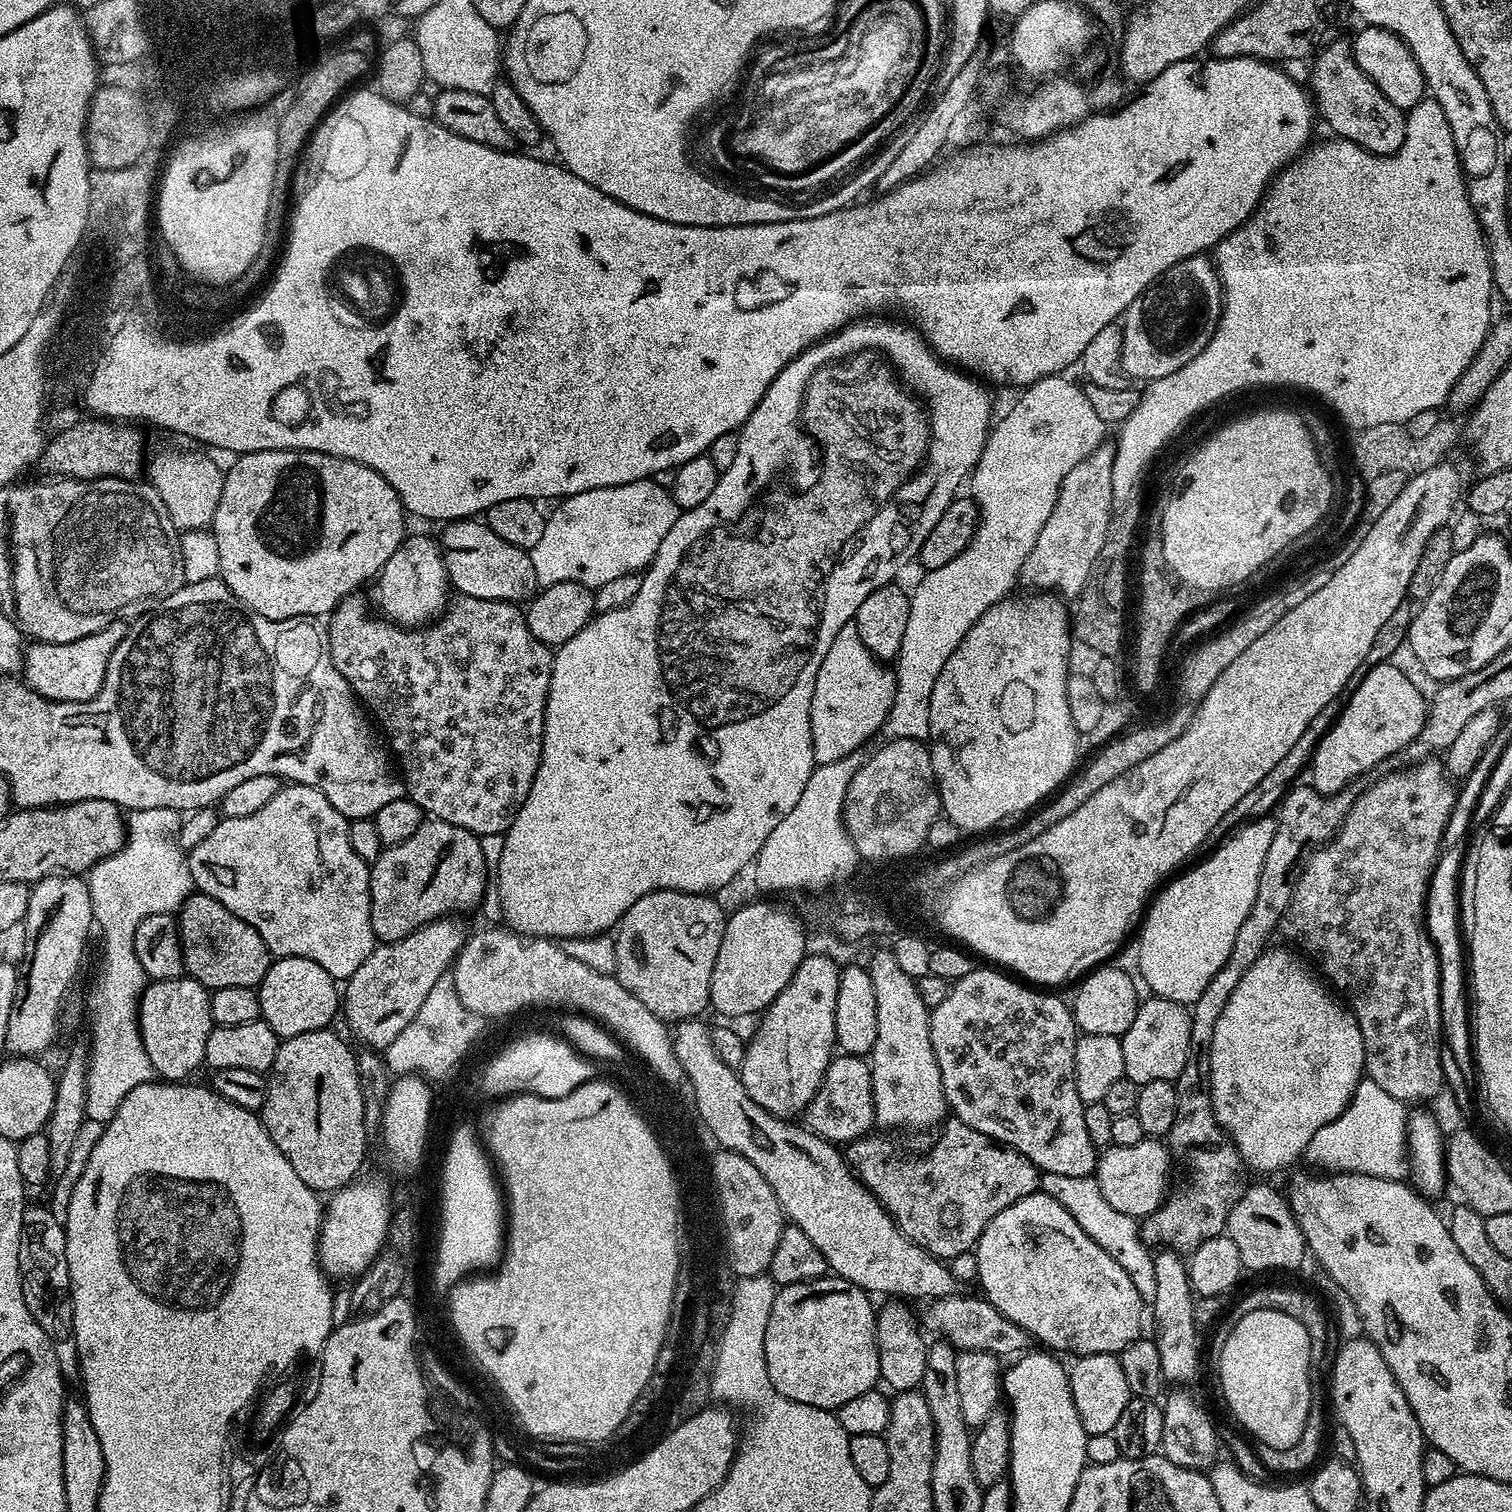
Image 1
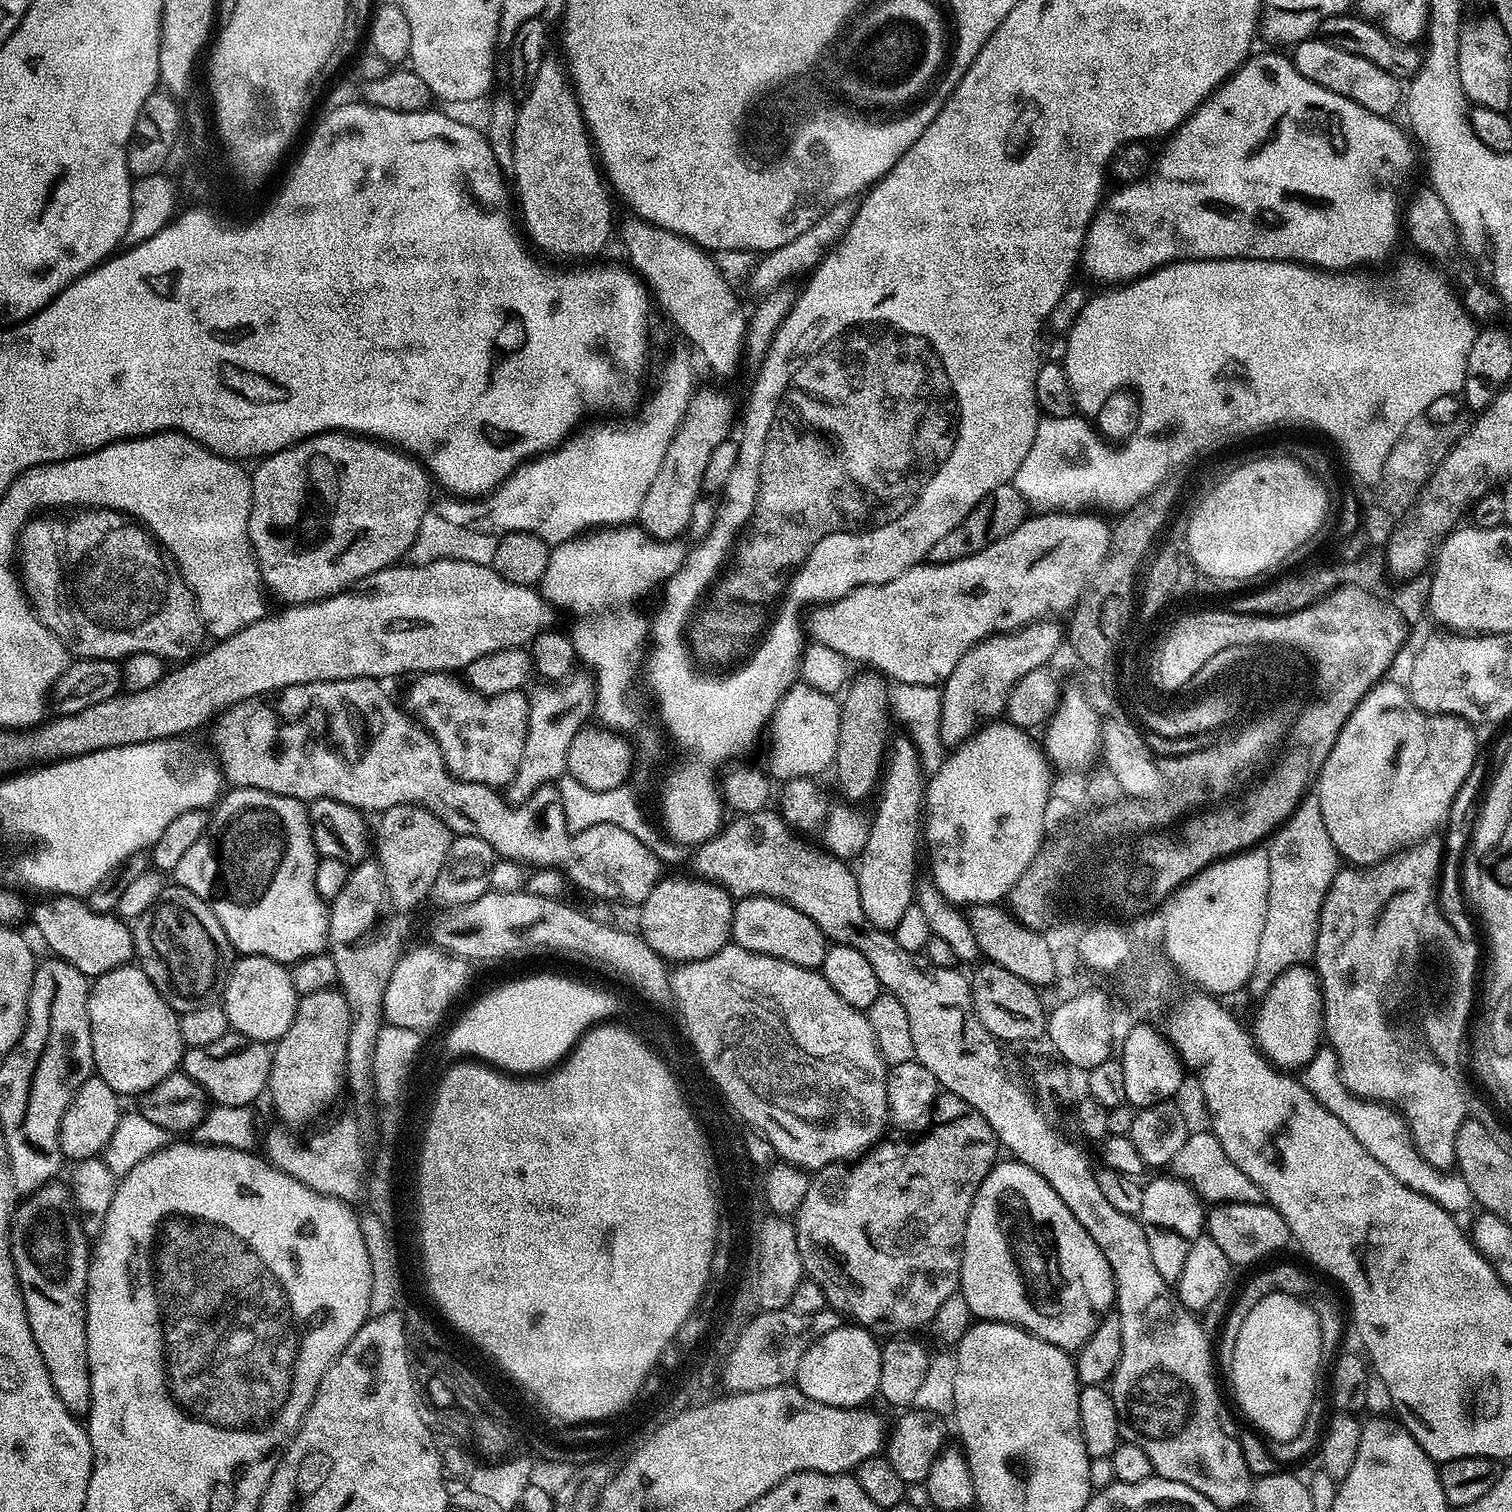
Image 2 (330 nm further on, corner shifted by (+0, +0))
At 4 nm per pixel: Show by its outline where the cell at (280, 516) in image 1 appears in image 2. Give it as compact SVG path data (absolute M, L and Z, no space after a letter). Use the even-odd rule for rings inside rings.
M320 432L309 440L302 440L299 444L292 444L272 456L265 456L259 461L256 472L252 477L252 509L250 510L250 526L248 537L252 543L252 553L260 567L260 579L265 589L272 592L288 606L297 604L315 604L328 596L336 596L340 592L347 592L362 578L374 574L383 568L391 568L397 562L403 561L404 555L410 550L414 538L418 534L418 526L422 526L422 514L426 514L428 505L433 499L433 481L430 479L428 469L416 459L415 456L401 450L396 446L389 446L375 438L369 438L350 432Z

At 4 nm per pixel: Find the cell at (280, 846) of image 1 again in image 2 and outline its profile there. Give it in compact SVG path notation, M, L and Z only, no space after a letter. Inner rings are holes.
M233 787L228 791L221 795L215 805L204 836L198 838L198 842L194 842L194 846L190 846L190 850L186 850L186 854L182 854L182 862L178 862L174 873L175 883L181 888L191 890L195 896L206 901L210 906L210 910L214 910L214 918L218 918L218 922L222 922L222 930L226 930L226 938L237 953L246 956L265 956L285 966L292 966L296 961L305 959L307 956L323 953L328 946L329 905L321 900L316 892L318 853L312 841L312 827L308 821L308 809L305 801L286 798L278 794L270 794L257 788Z

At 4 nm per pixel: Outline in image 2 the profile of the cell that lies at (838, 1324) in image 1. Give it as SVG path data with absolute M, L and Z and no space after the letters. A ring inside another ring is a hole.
M841 1326L826 1334L806 1350L802 1362L796 1371L795 1387L806 1394L806 1398L814 1398L814 1402L822 1402L835 1408L858 1408L869 1403L871 1396L880 1391L880 1349L877 1337L859 1326Z

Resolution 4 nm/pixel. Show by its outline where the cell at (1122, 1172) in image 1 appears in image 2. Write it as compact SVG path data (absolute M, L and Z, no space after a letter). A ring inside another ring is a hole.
M1210 1130L1204 1132L1189 1131L1182 1150L1172 1160L1171 1171L1185 1180L1200 1196L1201 1201L1209 1205L1218 1204L1262 1204L1266 1197L1257 1184L1250 1182L1234 1162L1230 1162L1230 1154L1222 1150L1222 1142Z

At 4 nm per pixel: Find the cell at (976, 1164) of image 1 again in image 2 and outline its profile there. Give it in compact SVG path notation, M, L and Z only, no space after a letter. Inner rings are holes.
M944 1094L937 1099L936 1107L932 1109L932 1123L925 1132L928 1133L921 1140L914 1141L913 1144L881 1142L863 1158L855 1161L851 1167L844 1164L831 1164L828 1168L819 1169L811 1177L806 1196L794 1215L798 1250L800 1257L804 1259L807 1279L815 1282L822 1290L827 1307L831 1308L833 1312L840 1313L841 1317L848 1319L849 1316L852 1319L849 1321L865 1328L877 1338L896 1338L901 1334L915 1333L912 1331L922 1327L923 1324L931 1325L942 1302L957 1292L960 1287L960 1263L964 1253L964 1235L970 1206L974 1202L986 1174L998 1160L998 1155L996 1156L998 1141L994 1130L990 1130L990 1122L986 1122L986 1118L982 1118L982 1114L978 1114L978 1110L974 1110L970 1106L970 1102L962 1102L962 1098L957 1096Z

